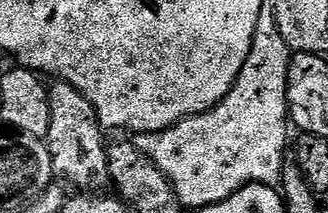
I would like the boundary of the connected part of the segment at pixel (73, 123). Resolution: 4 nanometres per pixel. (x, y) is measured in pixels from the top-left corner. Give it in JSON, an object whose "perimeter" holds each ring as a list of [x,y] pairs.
{"perimeter":[[[59,80],[51,83],[48,99],[50,100],[50,132],[46,145],[52,157],[52,173],[61,183],[69,187],[77,186],[80,192],[100,192],[105,185],[109,185],[108,152],[109,147],[104,146],[104,134],[96,110],[68,82]]]}

